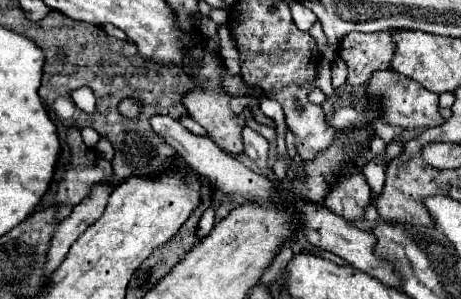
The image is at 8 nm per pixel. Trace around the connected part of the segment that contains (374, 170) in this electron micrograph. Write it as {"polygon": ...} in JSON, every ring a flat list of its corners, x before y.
{"polygon":[[369,162,363,166,363,174,365,180,369,184,369,188,373,190,373,196,379,196,383,190,383,182,385,182,385,164,383,162]]}

